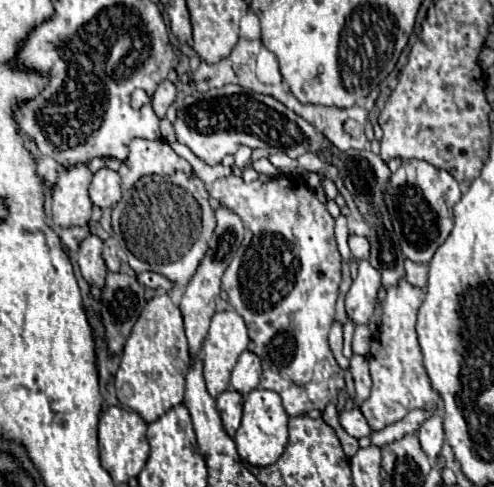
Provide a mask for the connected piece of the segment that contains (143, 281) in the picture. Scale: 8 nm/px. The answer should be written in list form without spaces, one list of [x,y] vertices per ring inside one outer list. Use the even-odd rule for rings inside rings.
[[[140,273],[138,275],[138,283],[144,287],[152,287],[152,289],[162,289],[166,293],[170,293],[170,289],[174,291],[176,285],[172,281],[168,281],[166,277],[158,275],[158,273]]]

